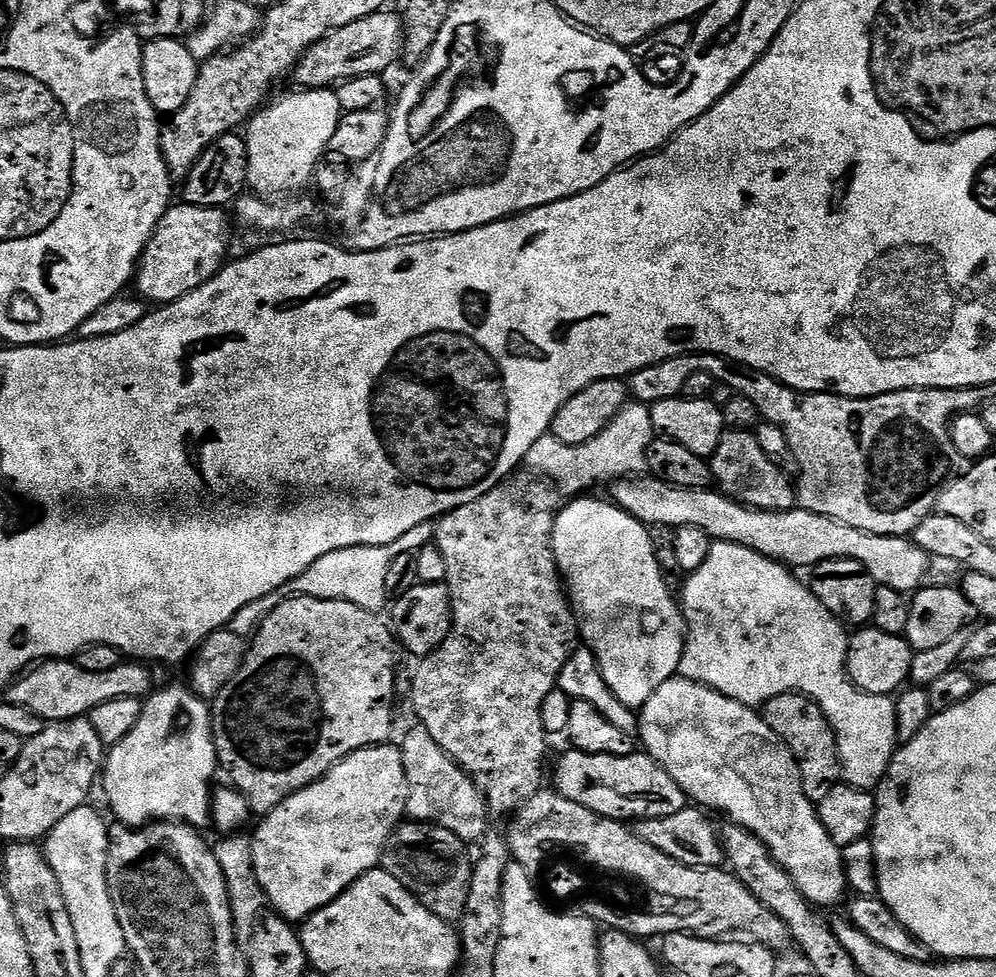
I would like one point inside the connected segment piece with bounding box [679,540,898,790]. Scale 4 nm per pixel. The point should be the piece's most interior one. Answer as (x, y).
(753, 632)

